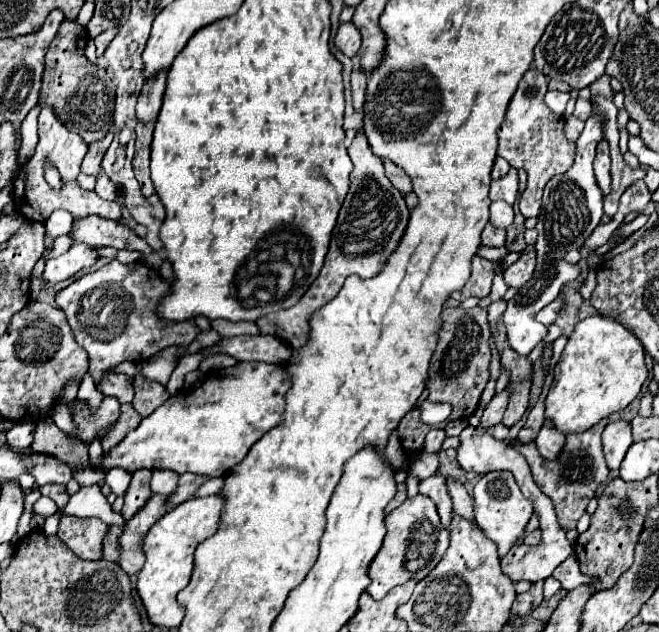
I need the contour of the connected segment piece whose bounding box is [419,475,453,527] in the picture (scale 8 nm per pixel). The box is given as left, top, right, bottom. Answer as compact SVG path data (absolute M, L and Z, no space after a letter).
M435 475L435 477L429 477L429 479L421 479L421 483L419 483L419 493L427 495L427 497L437 505L437 511L439 511L439 515L441 515L443 525L449 527L451 515L453 515L453 505L451 505L449 491L447 491L447 487L445 487L445 477Z

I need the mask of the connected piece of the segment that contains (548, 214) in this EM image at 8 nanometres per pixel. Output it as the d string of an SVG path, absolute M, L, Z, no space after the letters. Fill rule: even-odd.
M591 113L591 117L585 123L583 133L577 139L577 157L573 167L561 175L553 177L543 193L543 205L537 221L537 263L535 263L535 273L527 285L523 285L509 301L507 309L503 313L503 323L507 331L507 341L513 351L519 355L529 355L533 347L547 335L547 327L535 321L535 313L549 305L551 301L557 299L561 289L575 281L581 275L581 267L567 263L565 253L569 249L579 249L587 241L587 237L593 233L593 229L601 223L603 217L603 193L595 181L593 175L593 157L595 157L595 147L603 139L603 119L597 113Z

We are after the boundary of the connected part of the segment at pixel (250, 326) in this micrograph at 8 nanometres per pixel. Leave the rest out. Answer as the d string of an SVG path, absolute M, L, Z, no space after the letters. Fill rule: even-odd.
M215 319L211 321L211 327L221 335L221 337L235 337L235 335L257 335L261 333L255 323L231 323L225 319Z

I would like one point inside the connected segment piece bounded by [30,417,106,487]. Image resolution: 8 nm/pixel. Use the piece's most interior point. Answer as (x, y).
(48, 438)

